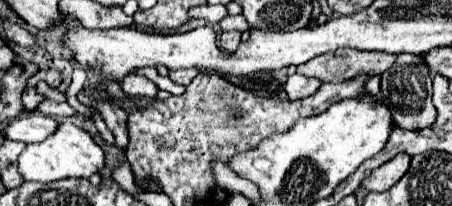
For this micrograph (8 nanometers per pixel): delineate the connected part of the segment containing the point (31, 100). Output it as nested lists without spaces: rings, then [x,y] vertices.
[[[35,86],[33,88],[25,88],[25,92],[23,92],[23,104],[25,104],[27,110],[35,110],[43,100],[47,100],[47,96],[39,94]]]

